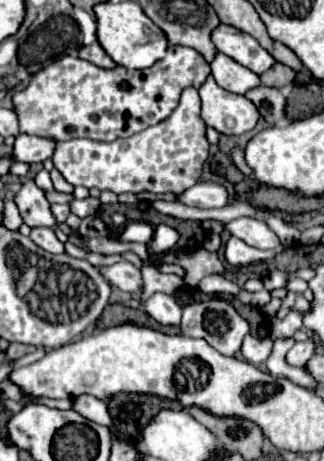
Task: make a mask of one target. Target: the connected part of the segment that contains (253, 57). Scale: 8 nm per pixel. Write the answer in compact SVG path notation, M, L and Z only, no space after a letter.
M219 23L211 31L211 41L221 53L235 59L237 63L241 63L243 67L251 69L257 75L267 71L275 63L275 59L259 45L255 37L251 37L249 33L243 33L233 25Z

